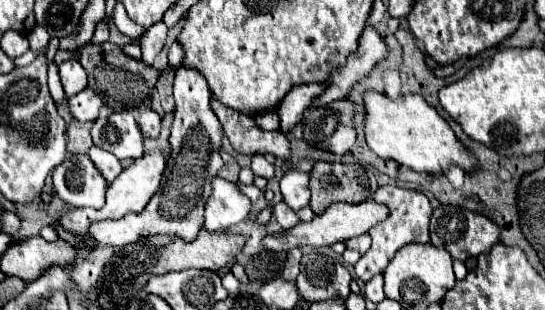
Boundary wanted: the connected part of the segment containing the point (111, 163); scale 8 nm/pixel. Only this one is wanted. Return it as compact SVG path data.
M92 145L90 151L88 151L88 155L90 155L90 159L94 161L94 165L100 169L100 173L104 175L104 179L108 183L112 183L120 175L120 171L122 171L120 161L112 153L108 153L106 149L102 149L98 145Z

